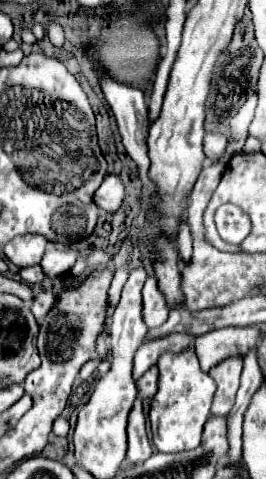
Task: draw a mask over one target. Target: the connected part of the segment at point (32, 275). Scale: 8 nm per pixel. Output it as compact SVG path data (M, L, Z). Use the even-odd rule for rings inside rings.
M39 264L21 268L19 274L21 274L21 278L23 278L27 284L39 284L39 282L43 282L43 278L45 278L43 272L41 272L41 266L39 266Z

